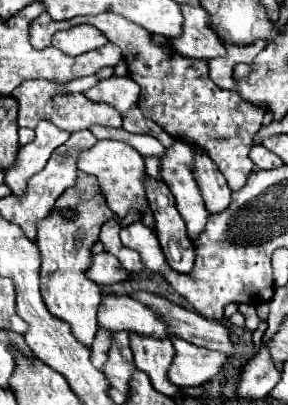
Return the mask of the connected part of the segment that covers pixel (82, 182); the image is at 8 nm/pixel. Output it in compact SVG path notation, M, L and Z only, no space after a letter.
M78 173L76 185L66 189L62 197L58 197L54 209L74 209L76 217L64 219L56 211L52 211L50 217L44 217L38 223L36 245L42 257L42 269L40 269L42 299L46 303L46 309L60 321L68 323L72 335L78 341L82 341L82 345L90 347L94 341L94 333L98 329L96 313L98 313L102 295L100 295L100 287L92 283L84 275L84 271L90 265L90 257L92 257L90 247L98 241L102 221L112 219L112 217L118 219L118 217L106 207L106 201L102 199L96 179L86 173Z

